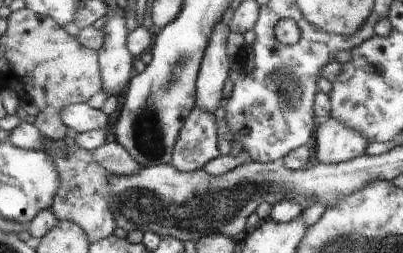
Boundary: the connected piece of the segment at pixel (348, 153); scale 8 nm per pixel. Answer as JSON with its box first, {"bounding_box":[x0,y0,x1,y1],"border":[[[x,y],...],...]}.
{"bounding_box":[314,118,370,164],"border":[[[328,118],[320,124],[318,132],[314,134],[314,162],[318,164],[340,164],[340,162],[350,162],[352,158],[364,156],[366,146],[370,142],[358,132],[348,128],[336,118]]]}

